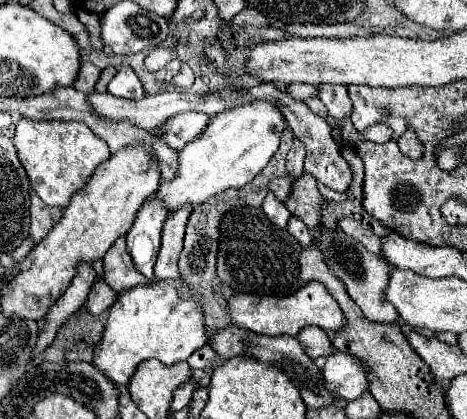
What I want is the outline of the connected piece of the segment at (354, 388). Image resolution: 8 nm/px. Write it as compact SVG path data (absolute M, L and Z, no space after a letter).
M336 352L328 356L322 374L326 386L342 400L356 400L356 396L364 396L364 392L368 392L370 380L366 366L362 364L362 360L346 352Z

